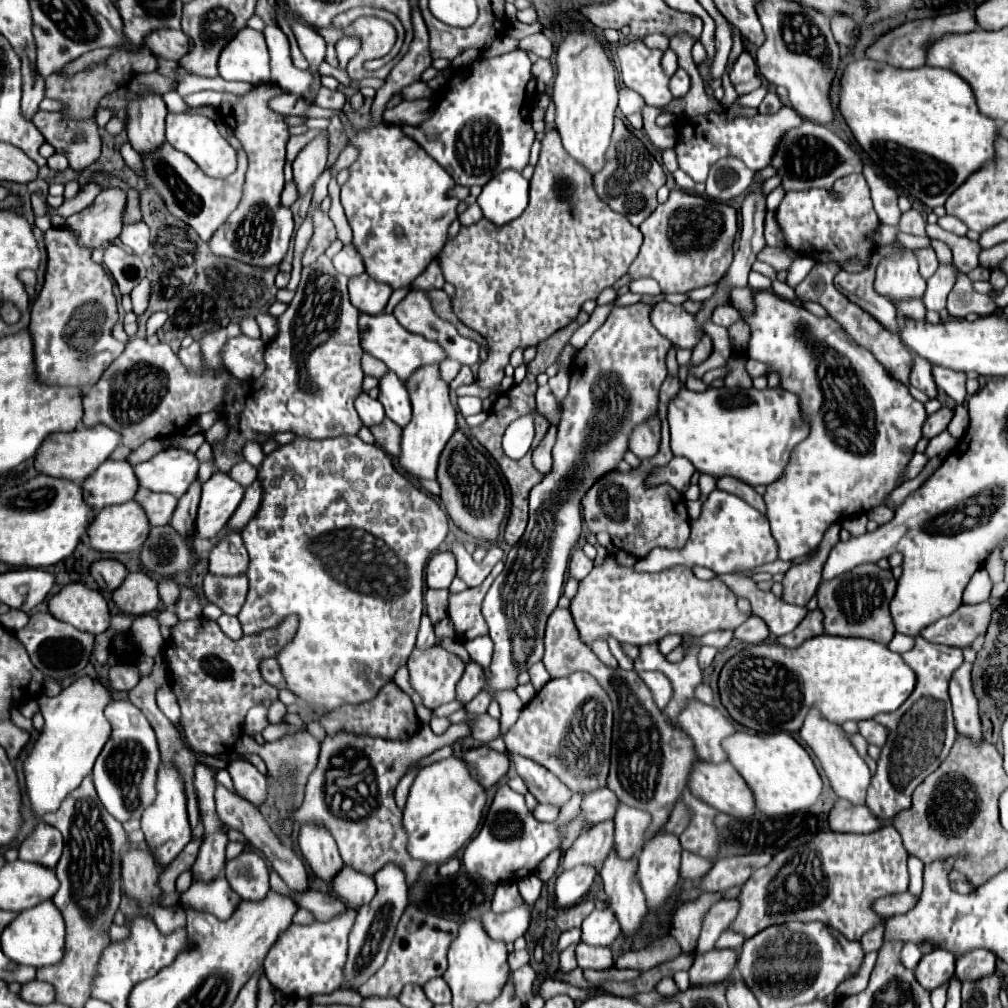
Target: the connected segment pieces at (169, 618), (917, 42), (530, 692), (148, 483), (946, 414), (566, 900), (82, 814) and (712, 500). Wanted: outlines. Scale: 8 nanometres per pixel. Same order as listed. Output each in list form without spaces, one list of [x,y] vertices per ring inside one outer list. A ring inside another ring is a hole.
[[[166,607],[166,609],[160,611],[158,621],[160,621],[160,627],[162,627],[162,635],[164,635],[164,639],[166,639],[166,637],[170,637],[170,627],[178,621],[178,617],[174,615],[174,609]]]
[[[956,11],[956,13],[950,13],[950,15],[938,15],[938,17],[928,17],[928,19],[906,21],[902,25],[898,25],[896,29],[890,29],[882,37],[878,37],[866,49],[866,57],[874,59],[874,61],[890,63],[894,67],[902,67],[902,69],[916,69],[916,67],[922,67],[926,63],[926,51],[928,51],[932,41],[940,39],[946,33],[970,33],[976,27],[978,25],[976,25],[974,15],[970,11]]]
[[[531,682],[527,684],[519,684],[516,688],[516,693],[520,697],[524,706],[526,706],[536,695],[536,692]]]
[[[168,447],[158,451],[148,461],[134,465],[134,473],[138,475],[140,487],[182,497],[196,479],[198,465],[200,463],[194,453]]]
[[[942,407],[940,411],[928,415],[928,419],[926,419],[924,427],[922,427],[924,437],[926,437],[926,439],[932,439],[932,437],[936,437],[938,433],[942,433],[942,431],[948,427],[948,423],[952,421],[952,417],[954,417],[954,409],[952,409],[952,407]]]
[[[572,867],[558,875],[556,881],[556,905],[558,907],[572,907],[584,899],[590,891],[594,877],[598,871],[594,867]]]
[[[86,775],[82,785],[78,789],[74,789],[70,795],[66,795],[66,799],[62,801],[62,807],[58,811],[44,815],[42,819],[48,825],[56,827],[64,835],[64,843],[66,843],[64,853],[56,865],[60,889],[52,899],[54,905],[60,909],[64,921],[66,921],[66,953],[64,953],[64,959],[60,963],[38,969],[36,979],[54,985],[56,997],[90,997],[90,983],[94,983],[94,971],[98,969],[98,959],[100,959],[104,947],[112,943],[108,933],[110,933],[110,925],[112,925],[114,915],[116,915],[118,905],[120,905],[120,895],[122,895],[122,877],[120,877],[122,859],[120,857],[122,857],[124,845],[128,843],[128,833],[102,807],[96,791],[94,791],[92,775]]]
[[[718,489],[712,491],[702,505],[700,517],[690,521],[690,529],[692,533],[684,549],[654,549],[646,559],[638,559],[634,563],[634,571],[658,572],[676,565],[692,569],[697,565],[711,569],[716,575],[722,575],[736,571],[752,571],[764,563],[772,563],[778,559],[778,543],[770,533],[768,519],[732,493]]]

